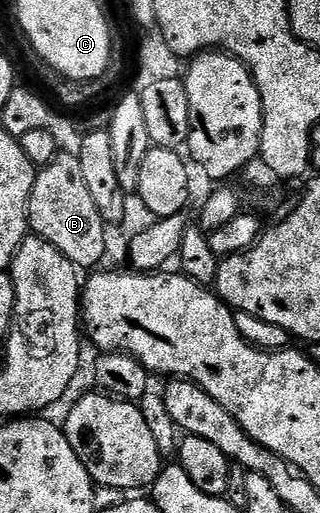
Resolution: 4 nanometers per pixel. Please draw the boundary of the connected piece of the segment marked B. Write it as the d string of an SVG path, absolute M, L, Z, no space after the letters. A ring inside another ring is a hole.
M60 152L52 164L41 167L34 179L34 187L28 196L30 217L28 226L37 237L48 240L61 254L68 256L72 264L79 268L98 268L106 254L107 223L103 222L96 203L88 193L84 172L80 168L77 153Z

